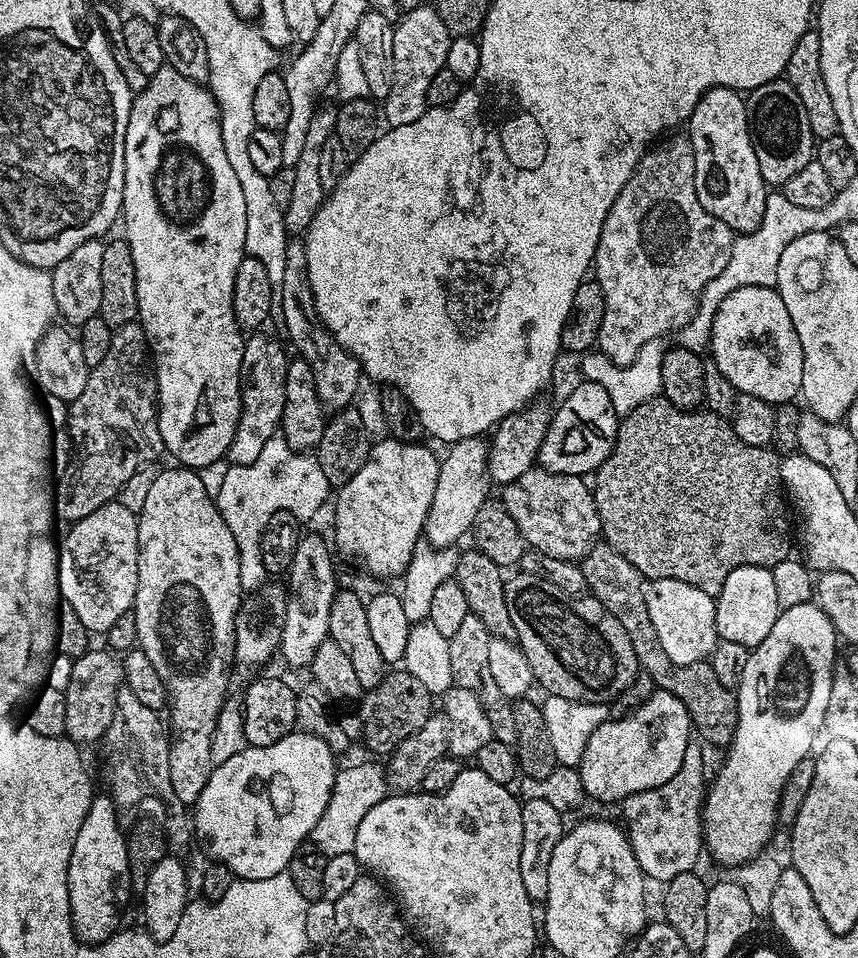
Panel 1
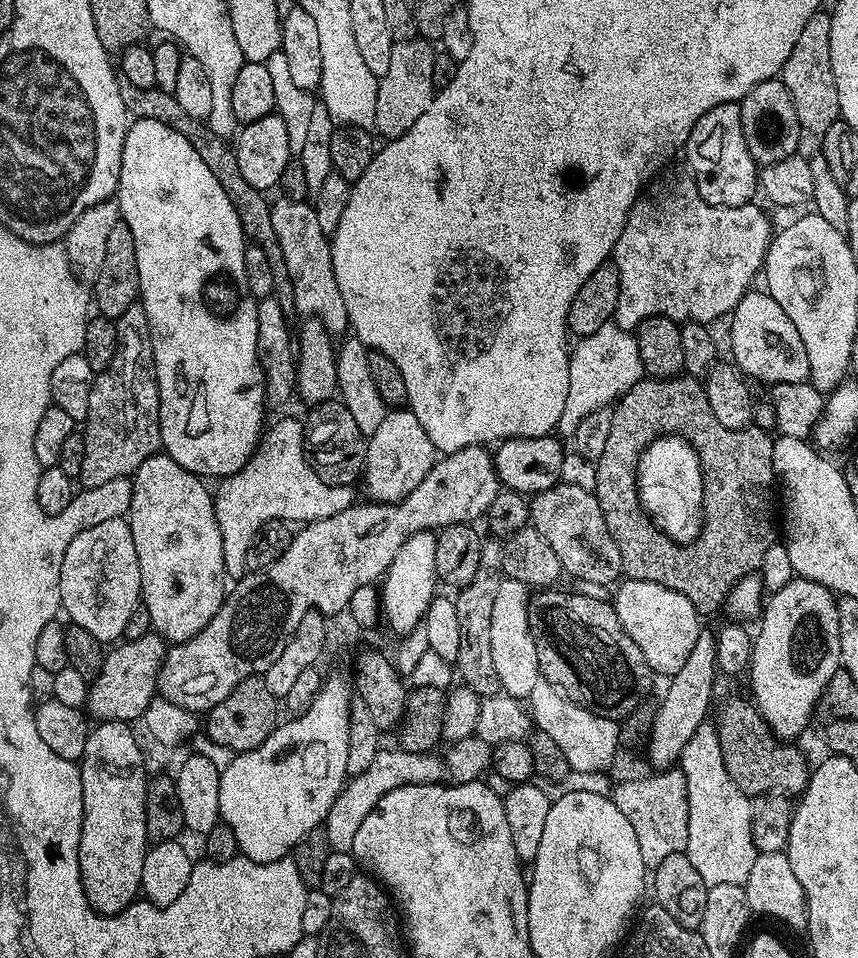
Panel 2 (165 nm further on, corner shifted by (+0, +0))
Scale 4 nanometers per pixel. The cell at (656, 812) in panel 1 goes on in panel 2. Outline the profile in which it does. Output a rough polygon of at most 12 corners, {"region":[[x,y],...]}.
{"region":[[679,766],[624,780],[610,799],[638,837],[645,866],[688,847]]}

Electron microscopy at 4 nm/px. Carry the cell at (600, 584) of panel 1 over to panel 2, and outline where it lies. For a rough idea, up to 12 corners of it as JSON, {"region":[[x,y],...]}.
{"region":[[751,699],[714,712],[730,778],[748,797],[803,792],[810,763]]}

